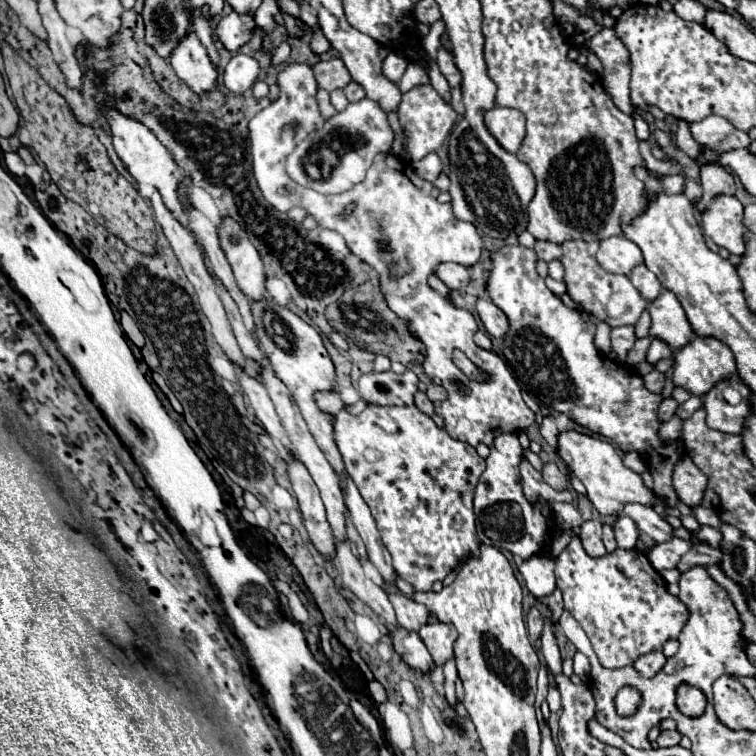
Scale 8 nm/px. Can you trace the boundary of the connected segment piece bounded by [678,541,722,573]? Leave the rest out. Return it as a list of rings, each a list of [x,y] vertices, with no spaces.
[[[694,543],[692,549],[680,559],[678,563],[678,569],[684,573],[696,565],[702,565],[702,567],[708,567],[712,563],[718,563],[722,559],[722,551],[720,549],[714,549],[710,545],[704,545],[704,543]]]

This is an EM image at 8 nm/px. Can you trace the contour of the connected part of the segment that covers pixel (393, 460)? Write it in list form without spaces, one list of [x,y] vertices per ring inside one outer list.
[[[368,405],[360,415],[340,411],[334,421],[336,445],[342,453],[346,471],[366,499],[382,541],[392,555],[396,573],[418,591],[430,591],[434,581],[442,581],[456,563],[468,553],[478,555],[480,541],[474,525],[474,487],[486,469],[486,461],[476,449],[464,441],[452,439],[444,427],[438,427],[432,417],[412,407],[380,407]]]

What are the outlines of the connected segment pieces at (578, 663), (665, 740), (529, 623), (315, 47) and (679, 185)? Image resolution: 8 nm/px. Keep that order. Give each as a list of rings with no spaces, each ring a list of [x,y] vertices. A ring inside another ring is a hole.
[[[576,653],[574,655],[574,673],[580,675],[580,679],[588,679],[588,671],[590,671],[590,663],[586,659],[584,653]]]
[[[662,731],[662,735],[658,737],[658,747],[672,747],[672,745],[678,745],[682,739],[682,735],[678,731]]]
[[[536,607],[530,609],[530,613],[528,613],[528,617],[526,617],[526,627],[528,627],[528,637],[530,637],[532,643],[534,643],[536,639],[540,639],[542,627],[544,627],[544,617],[542,617],[542,613],[540,613]]]
[[[316,29],[316,31],[312,33],[310,49],[312,49],[316,55],[324,55],[324,53],[328,53],[328,51],[332,49],[332,47],[330,47],[330,41],[326,39],[326,35],[324,35],[322,29]]]
[[[660,175],[658,177],[660,183],[662,183],[662,189],[666,195],[678,195],[678,193],[684,193],[684,175]]]

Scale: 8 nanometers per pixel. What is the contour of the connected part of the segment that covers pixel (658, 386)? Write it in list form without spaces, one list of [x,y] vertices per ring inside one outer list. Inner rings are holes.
[[[654,369],[654,371],[650,371],[648,375],[644,375],[644,383],[646,383],[646,387],[648,387],[650,391],[662,393],[662,389],[664,389],[664,373],[658,371],[658,369]]]

